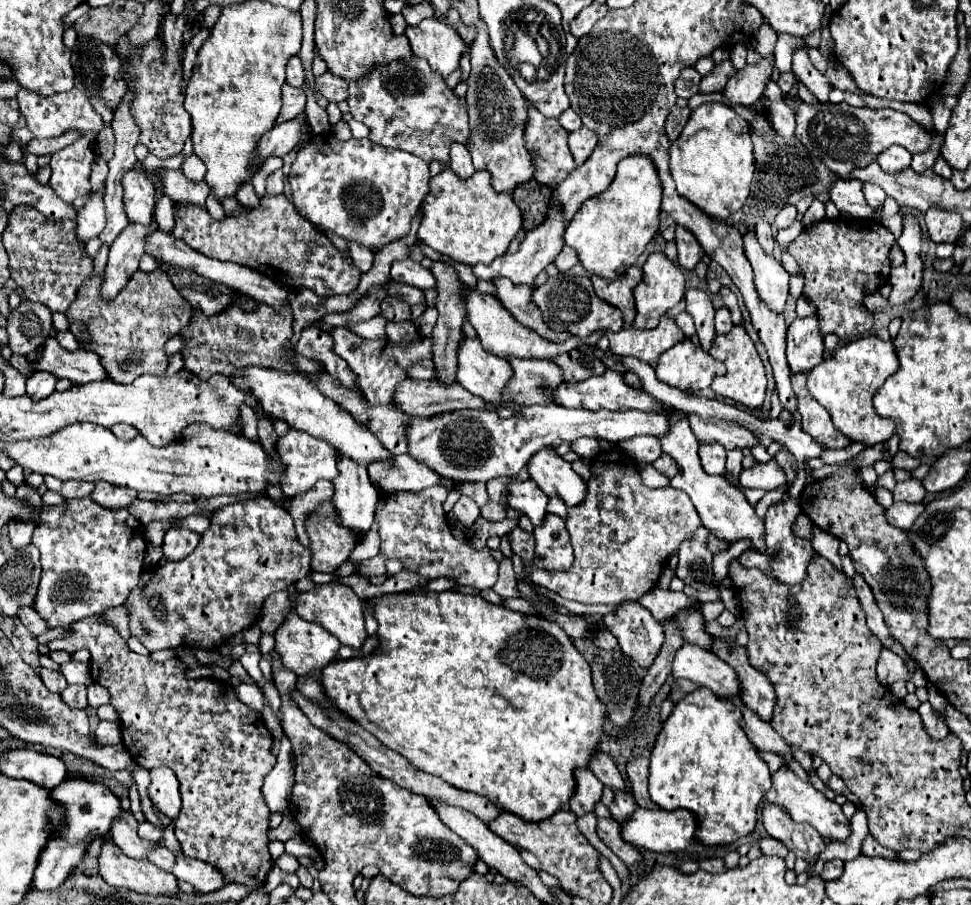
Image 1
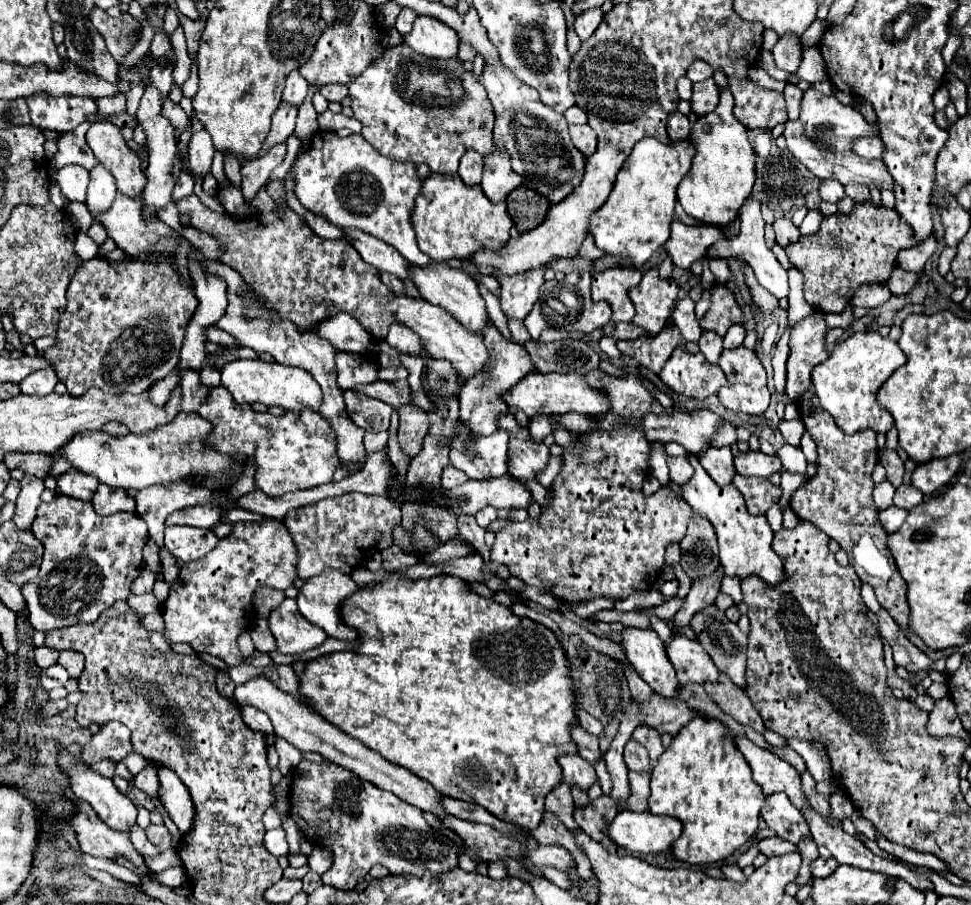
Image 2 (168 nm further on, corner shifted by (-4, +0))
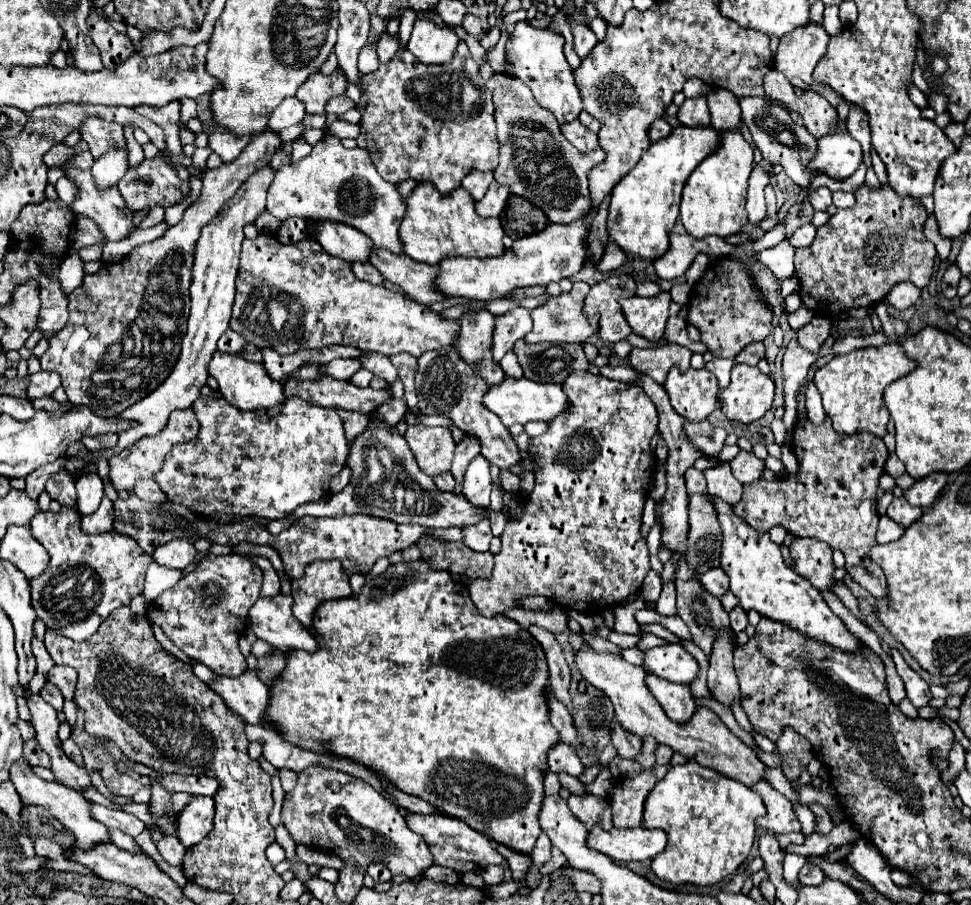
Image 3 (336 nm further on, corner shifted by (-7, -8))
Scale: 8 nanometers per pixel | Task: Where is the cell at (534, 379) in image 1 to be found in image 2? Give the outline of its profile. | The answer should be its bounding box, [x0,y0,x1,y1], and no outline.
[460,327,536,435]

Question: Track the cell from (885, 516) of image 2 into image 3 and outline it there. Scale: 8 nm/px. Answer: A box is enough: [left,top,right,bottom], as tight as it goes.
[877,515,903,543]

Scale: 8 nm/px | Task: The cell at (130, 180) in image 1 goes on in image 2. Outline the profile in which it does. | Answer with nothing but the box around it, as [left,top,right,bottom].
[86,121,148,199]

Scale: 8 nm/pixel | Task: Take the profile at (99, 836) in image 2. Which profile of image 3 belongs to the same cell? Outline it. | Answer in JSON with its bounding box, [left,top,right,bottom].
[11,759,109,849]

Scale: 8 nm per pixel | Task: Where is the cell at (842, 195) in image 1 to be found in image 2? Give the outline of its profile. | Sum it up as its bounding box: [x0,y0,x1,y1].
[820,179,846,203]

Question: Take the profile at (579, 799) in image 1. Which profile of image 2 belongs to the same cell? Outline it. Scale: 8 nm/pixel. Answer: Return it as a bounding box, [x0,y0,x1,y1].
[558,755,598,791]

